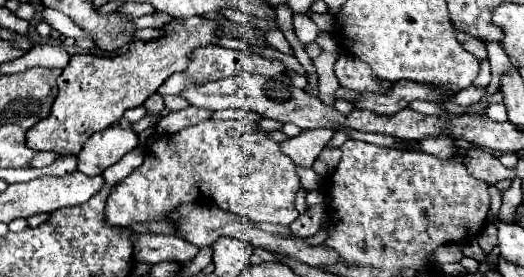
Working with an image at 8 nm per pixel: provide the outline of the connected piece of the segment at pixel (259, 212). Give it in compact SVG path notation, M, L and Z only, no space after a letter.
M208 119L174 135L158 137L158 141L146 149L144 163L110 193L106 201L106 221L114 227L164 221L182 203L207 200L254 223L290 225L298 217L294 207L298 189L300 181L292 159L280 153L278 143L268 139L268 133L258 129L254 121Z

